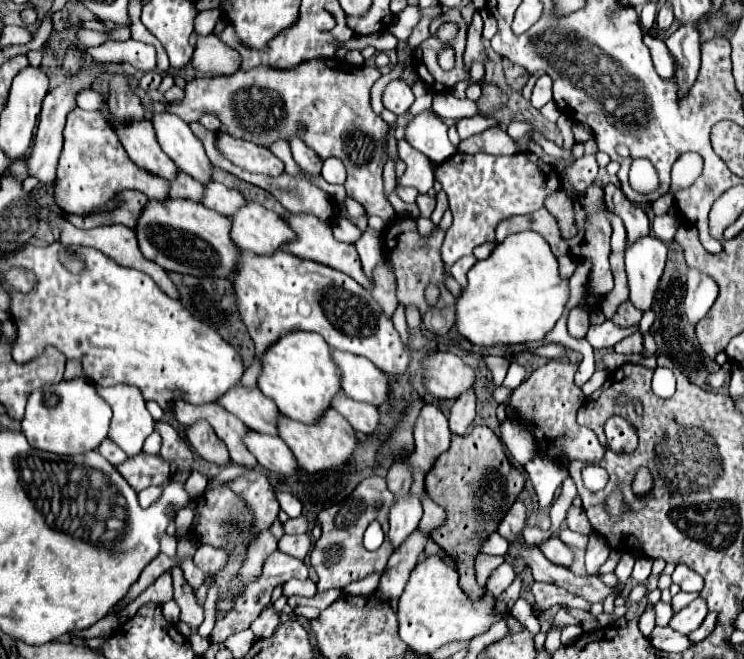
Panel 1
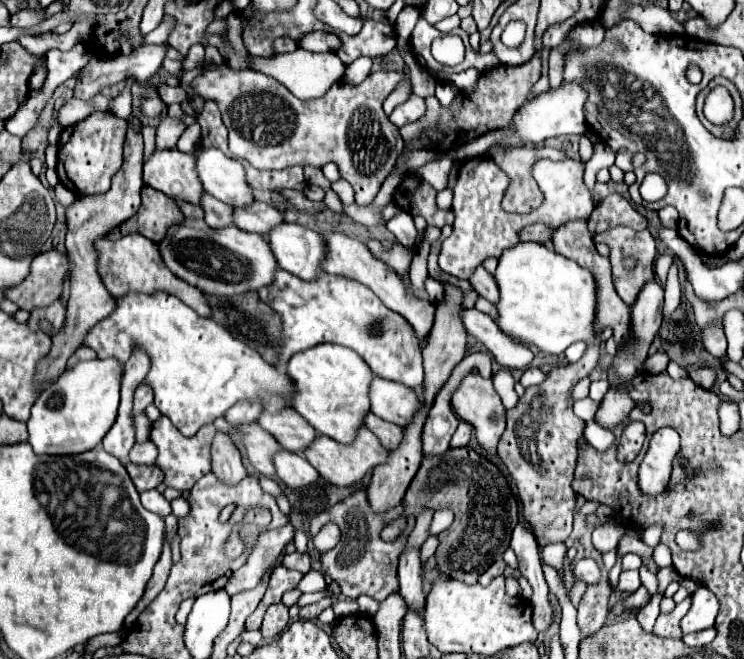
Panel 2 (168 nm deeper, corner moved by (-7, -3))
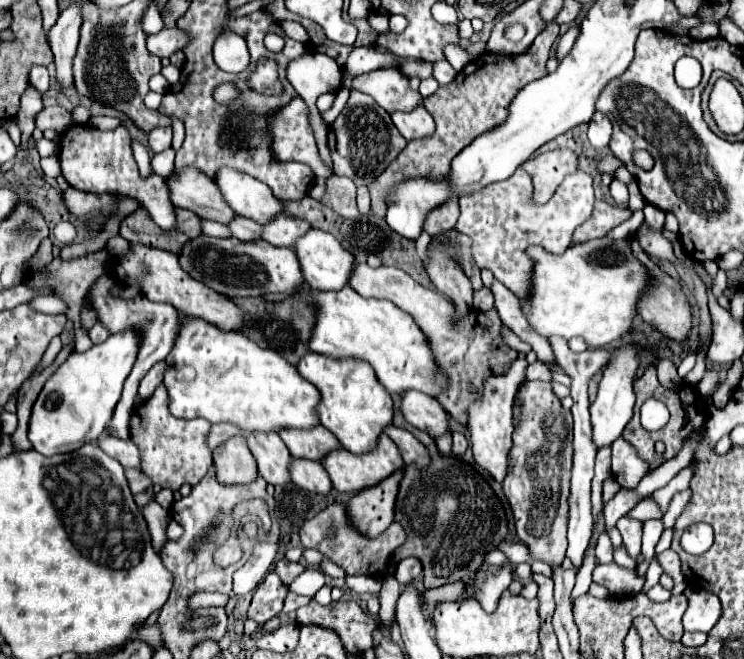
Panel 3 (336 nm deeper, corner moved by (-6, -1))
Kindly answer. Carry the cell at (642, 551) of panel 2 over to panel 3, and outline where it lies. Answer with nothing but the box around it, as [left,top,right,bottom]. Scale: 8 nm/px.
[659,549,687,595]

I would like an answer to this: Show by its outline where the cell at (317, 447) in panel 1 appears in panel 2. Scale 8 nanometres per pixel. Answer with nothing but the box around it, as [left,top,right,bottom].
[300,427,386,487]

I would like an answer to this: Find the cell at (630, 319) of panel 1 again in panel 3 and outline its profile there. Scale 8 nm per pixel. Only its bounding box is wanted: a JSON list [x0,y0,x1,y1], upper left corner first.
[503,381,571,569]

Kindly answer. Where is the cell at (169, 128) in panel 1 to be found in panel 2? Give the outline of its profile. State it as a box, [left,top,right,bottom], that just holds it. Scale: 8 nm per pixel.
[194,147,252,205]

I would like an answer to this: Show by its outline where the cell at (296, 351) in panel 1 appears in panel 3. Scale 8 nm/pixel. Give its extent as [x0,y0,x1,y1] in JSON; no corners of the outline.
[297,353,393,453]

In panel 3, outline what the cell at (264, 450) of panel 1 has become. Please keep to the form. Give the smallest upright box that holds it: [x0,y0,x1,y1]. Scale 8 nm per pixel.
[291,459,333,495]

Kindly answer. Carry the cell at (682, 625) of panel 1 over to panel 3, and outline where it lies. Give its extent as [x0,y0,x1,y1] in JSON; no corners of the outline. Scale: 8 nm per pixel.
[683,589,721,633]

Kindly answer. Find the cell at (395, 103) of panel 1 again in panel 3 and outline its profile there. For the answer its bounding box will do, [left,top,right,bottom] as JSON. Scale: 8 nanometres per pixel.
[391,105,435,139]

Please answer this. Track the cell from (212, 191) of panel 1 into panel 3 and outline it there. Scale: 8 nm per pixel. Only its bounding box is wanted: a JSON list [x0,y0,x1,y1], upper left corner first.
[263,215,311,247]

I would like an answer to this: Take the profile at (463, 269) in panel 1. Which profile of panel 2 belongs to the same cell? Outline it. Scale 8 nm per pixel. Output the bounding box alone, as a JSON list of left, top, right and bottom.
[468,265,498,303]

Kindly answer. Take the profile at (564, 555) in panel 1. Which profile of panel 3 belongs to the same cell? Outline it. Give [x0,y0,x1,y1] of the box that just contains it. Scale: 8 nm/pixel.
[593,563,645,595]

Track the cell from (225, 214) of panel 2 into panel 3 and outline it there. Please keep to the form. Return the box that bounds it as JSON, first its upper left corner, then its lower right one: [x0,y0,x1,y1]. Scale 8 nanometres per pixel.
[229,217,261,243]

